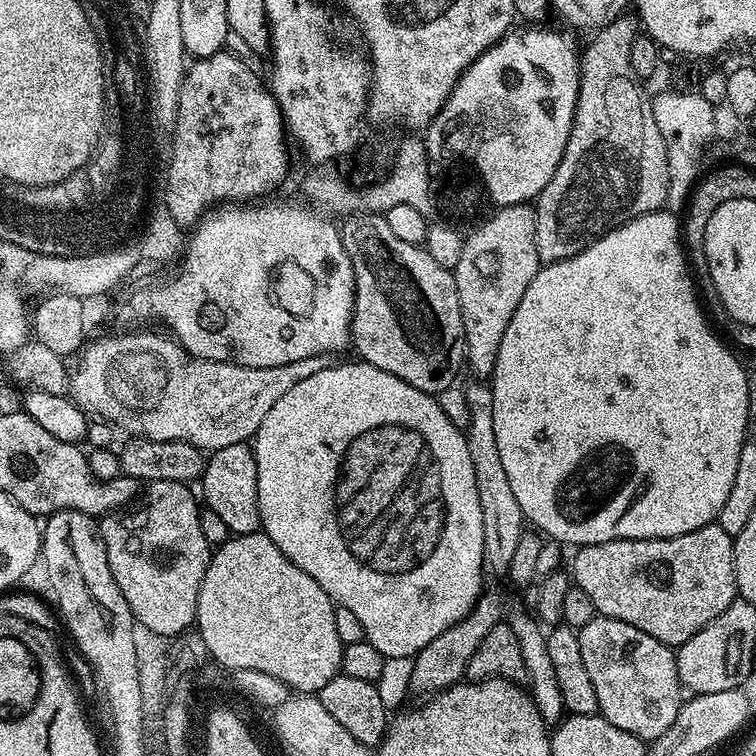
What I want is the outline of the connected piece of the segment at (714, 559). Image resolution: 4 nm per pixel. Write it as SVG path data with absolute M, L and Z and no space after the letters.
M714 523L669 540L611 540L585 544L575 549L570 576L575 587L586 590L599 615L626 622L663 644L679 646L694 638L702 626L714 622L726 606L737 600L733 543L733 536L726 534L719 523Z

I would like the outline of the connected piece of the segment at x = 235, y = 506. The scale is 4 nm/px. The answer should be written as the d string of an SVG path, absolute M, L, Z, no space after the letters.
M247 443L226 446L207 457L202 473L203 503L226 522L229 533L245 536L261 531L258 510L258 466L255 451Z

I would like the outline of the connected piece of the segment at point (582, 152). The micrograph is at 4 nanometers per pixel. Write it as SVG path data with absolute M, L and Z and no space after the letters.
M621 14L599 29L588 45L583 45L580 58L580 89L574 122L562 162L554 178L546 182L534 201L536 221L534 242L541 265L553 264L588 248L599 236L622 226L642 214L659 212L667 202L667 152L661 131L651 109L652 101L640 89L641 81L631 66L631 50L638 39L638 24L631 15Z

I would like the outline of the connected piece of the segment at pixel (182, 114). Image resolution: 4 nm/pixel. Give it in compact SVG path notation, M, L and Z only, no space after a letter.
M229 50L201 56L184 74L180 91L175 136L170 141L172 161L166 172L172 175L172 184L163 181L163 207L181 226L192 226L209 210L225 202L252 202L263 192L272 192L288 176L288 144L284 115L276 105L271 91L260 85L256 72L244 60L239 60Z

